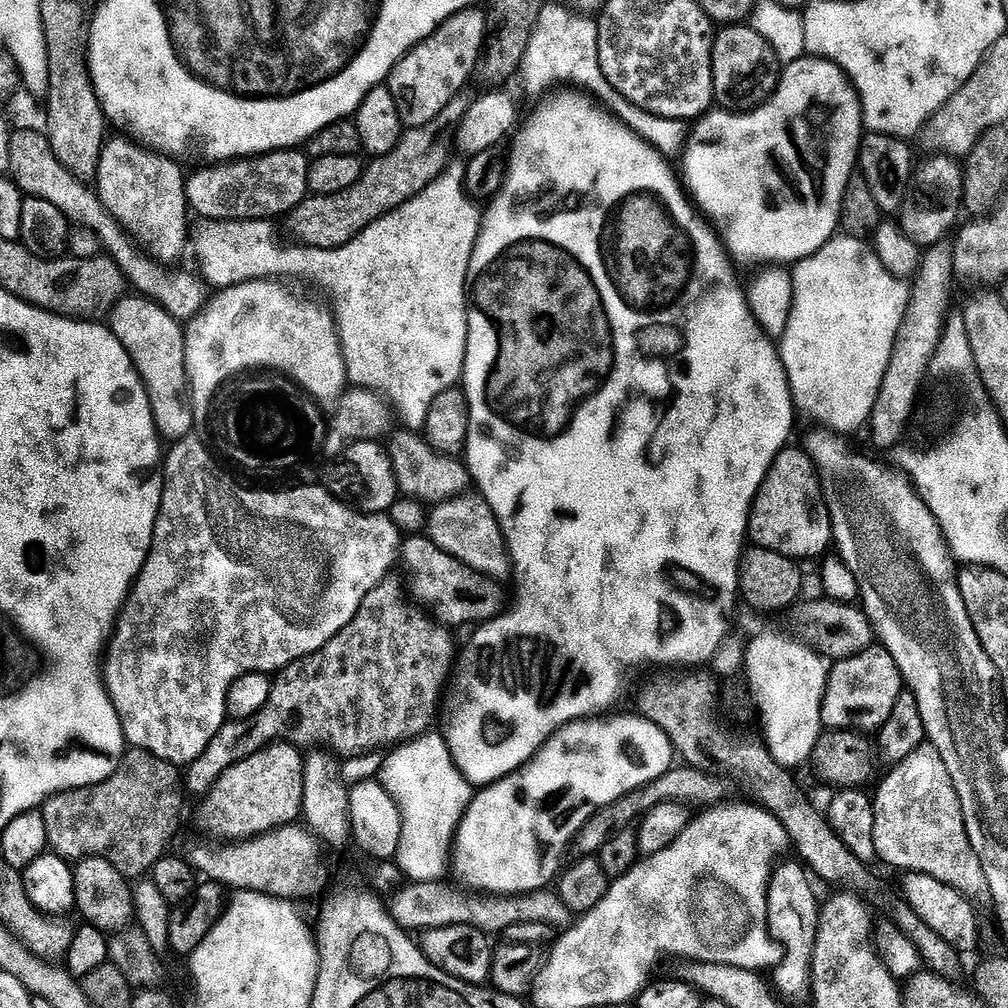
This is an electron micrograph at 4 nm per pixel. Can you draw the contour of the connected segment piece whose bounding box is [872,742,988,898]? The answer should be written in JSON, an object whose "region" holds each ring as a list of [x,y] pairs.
{"region":[[[925,742],[900,761],[901,764],[881,782],[880,789],[874,793],[875,855],[884,859],[890,867],[901,868],[901,873],[921,872],[930,878],[938,878],[938,882],[946,882],[946,886],[958,890],[964,897],[975,898],[979,892],[987,893],[986,874],[970,846],[970,838],[964,829],[962,806],[956,797],[950,770],[946,770],[946,762],[942,762],[942,754],[938,754],[933,744]]]}

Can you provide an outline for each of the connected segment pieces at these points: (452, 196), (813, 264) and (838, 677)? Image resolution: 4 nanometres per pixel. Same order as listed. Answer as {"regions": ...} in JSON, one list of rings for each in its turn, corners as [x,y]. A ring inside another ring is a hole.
{"regions":[[[[456,162],[449,163],[444,173],[437,180],[430,182],[426,190],[422,190],[410,202],[398,206],[390,214],[378,218],[362,234],[358,234],[346,246],[341,248],[301,248],[299,246],[288,246],[292,248],[279,248],[272,244],[273,225],[267,220],[204,220],[200,225],[195,225],[191,233],[190,240],[196,244],[196,260],[200,263],[198,269],[205,285],[211,286],[216,290],[232,288],[236,284],[245,284],[251,280],[266,280],[269,278],[284,278],[280,276],[301,276],[304,280],[313,280],[316,284],[321,284],[326,291],[332,295],[331,307],[334,309],[334,319],[336,321],[336,330],[340,333],[340,345],[344,355],[344,365],[348,371],[348,384],[366,388],[370,392],[378,392],[381,396],[390,401],[395,415],[404,419],[403,427],[408,430],[423,429],[426,420],[426,414],[430,412],[430,402],[438,398],[447,388],[457,387],[461,383],[464,374],[464,351],[468,345],[468,309],[466,307],[466,281],[468,279],[468,263],[472,257],[472,248],[476,244],[476,235],[480,232],[482,223],[481,209],[476,209],[470,201],[464,197],[466,185],[462,175],[462,168],[456,165]]],[[[843,234],[833,236],[813,256],[797,260],[791,273],[792,309],[785,334],[778,340],[780,357],[788,375],[791,403],[801,413],[804,411],[813,416],[819,425],[838,434],[856,432],[865,427],[887,372],[892,345],[909,309],[909,285],[887,272],[875,251],[863,239]]],[[[871,646],[845,660],[835,661],[828,674],[828,684],[821,702],[821,722],[828,730],[855,730],[872,734],[890,718],[900,693],[905,691],[894,658],[882,646]]]]}

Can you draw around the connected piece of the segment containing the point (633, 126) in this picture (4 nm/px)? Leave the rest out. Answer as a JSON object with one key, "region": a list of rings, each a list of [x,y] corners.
{"region":[[[546,6],[540,12],[530,43],[526,48],[526,54],[523,55],[520,78],[526,81],[528,87],[538,92],[556,82],[576,83],[573,85],[583,88],[596,97],[632,132],[638,133],[648,144],[659,149],[662,156],[673,158],[672,156],[676,155],[677,157],[687,143],[687,123],[683,120],[663,119],[658,115],[652,115],[634,106],[628,99],[614,91],[601,72],[601,62],[598,58],[598,22],[579,15],[560,18],[559,16],[559,12],[552,6]]]}

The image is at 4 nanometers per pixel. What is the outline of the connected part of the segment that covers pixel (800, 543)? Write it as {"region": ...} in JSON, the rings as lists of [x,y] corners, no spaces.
{"region":[[[786,446],[779,452],[757,489],[748,513],[746,536],[755,547],[776,551],[792,561],[803,562],[827,550],[834,528],[826,518],[810,518],[826,516],[818,469],[803,447],[792,447]]]}

